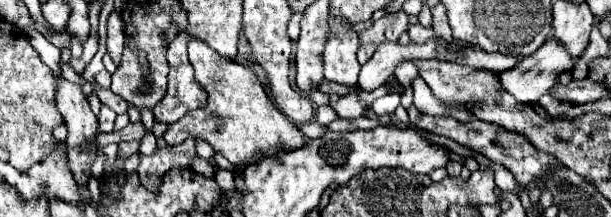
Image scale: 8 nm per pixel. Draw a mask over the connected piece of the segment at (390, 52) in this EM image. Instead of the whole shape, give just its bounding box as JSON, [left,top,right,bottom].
[359,40,437,92]

